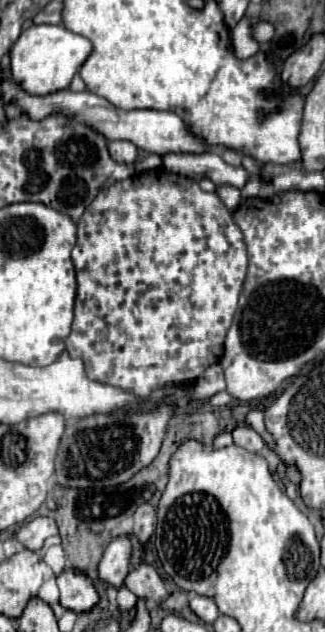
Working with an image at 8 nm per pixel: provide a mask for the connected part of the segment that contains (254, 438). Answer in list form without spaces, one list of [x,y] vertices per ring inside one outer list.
[[[235,428],[232,431],[233,439],[235,440],[235,443],[238,444],[238,440],[240,440],[241,443],[244,443],[247,446],[251,446],[250,448],[247,448],[247,450],[253,451],[253,452],[260,452],[265,443],[260,439],[259,435],[250,428]]]

